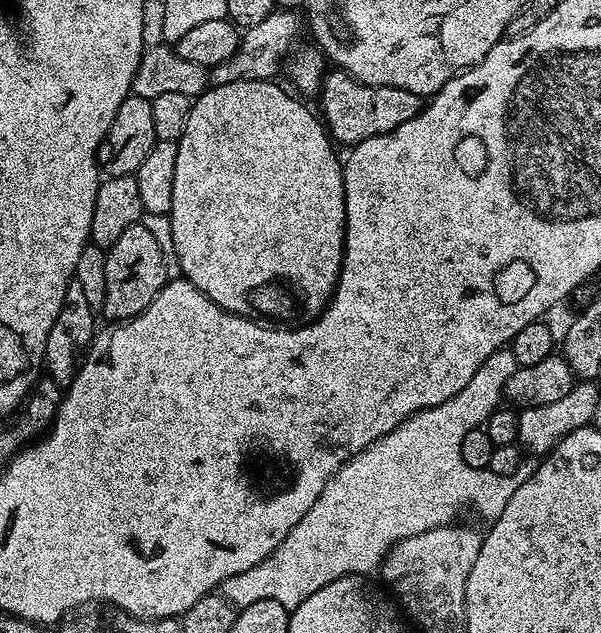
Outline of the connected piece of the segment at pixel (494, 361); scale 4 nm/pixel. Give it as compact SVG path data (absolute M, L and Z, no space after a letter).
M505 347L494 351L494 355L490 355L490 359L486 359L486 363L482 363L482 367L478 367L478 371L474 371L474 375L470 378L470 383L466 383L466 387L462 387L462 391L458 391L458 395L454 395L450 399L446 399L446 403L438 403L438 407L430 407L418 411L414 415L410 415L398 427L394 427L394 431L390 431L382 439L378 439L374 443L370 443L370 447L366 447L358 455L354 455L348 460L341 469L326 483L326 487L322 491L322 495L318 495L318 499L314 503L314 507L310 507L310 511L306 511L306 515L302 515L302 519L294 527L294 531L290 531L290 535L286 535L286 539L282 539L282 543L278 543L278 547L266 559L262 559L262 563L258 563L254 567L250 567L250 571L246 571L242 575L234 575L230 579L226 579L222 586L222 596L226 598L232 605L243 607L250 603L258 603L258 599L274 599L278 603L282 603L282 607L286 607L289 611L297 609L302 603L306 603L306 599L310 599L310 595L314 595L314 591L322 591L322 587L326 587L326 583L330 583L339 577L351 577L353 575L372 575L379 570L384 563L384 557L388 554L396 544L402 539L410 539L410 535L422 535L422 531L430 531L434 527L442 527L443 525L451 525L457 520L459 513L464 513L467 509L473 509L480 517L485 517L485 522L491 523L497 521L505 509L506 503L510 503L510 498L514 495L514 491L522 487L530 476L537 470L539 460L534 457L523 458L519 463L519 469L514 475L502 476L494 475L494 471L489 469L475 469L474 467L466 467L465 461L462 459L462 438L469 431L481 428L487 422L488 417L494 408L492 397L503 398L504 388L507 380L514 375L517 368L516 360L512 354L511 348Z

